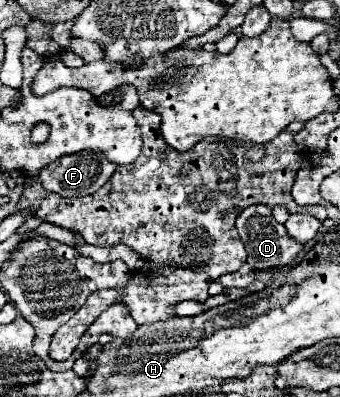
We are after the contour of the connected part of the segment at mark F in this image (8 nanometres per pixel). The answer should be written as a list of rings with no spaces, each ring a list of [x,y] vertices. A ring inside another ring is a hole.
[[[81,151],[73,155],[63,155],[55,163],[49,163],[47,167],[43,167],[39,171],[39,183],[47,191],[57,193],[61,197],[85,197],[101,189],[111,179],[115,169],[117,169],[117,163],[111,163],[109,159],[101,157],[97,151]]]

